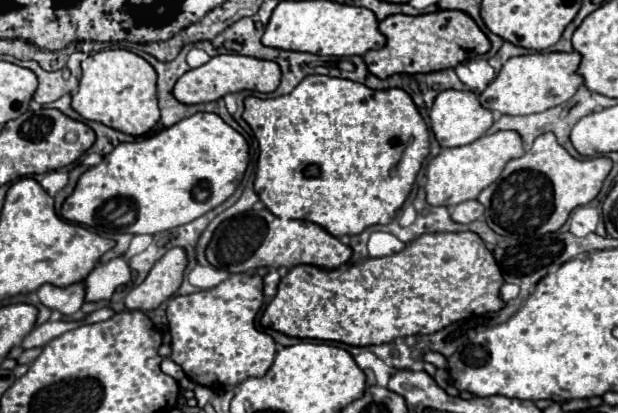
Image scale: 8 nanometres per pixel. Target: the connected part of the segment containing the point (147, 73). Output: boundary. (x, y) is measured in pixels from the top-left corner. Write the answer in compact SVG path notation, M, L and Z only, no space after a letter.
M108 49L82 61L80 89L72 97L72 109L88 121L104 123L132 137L146 135L160 119L156 101L156 71L142 57L126 49Z

